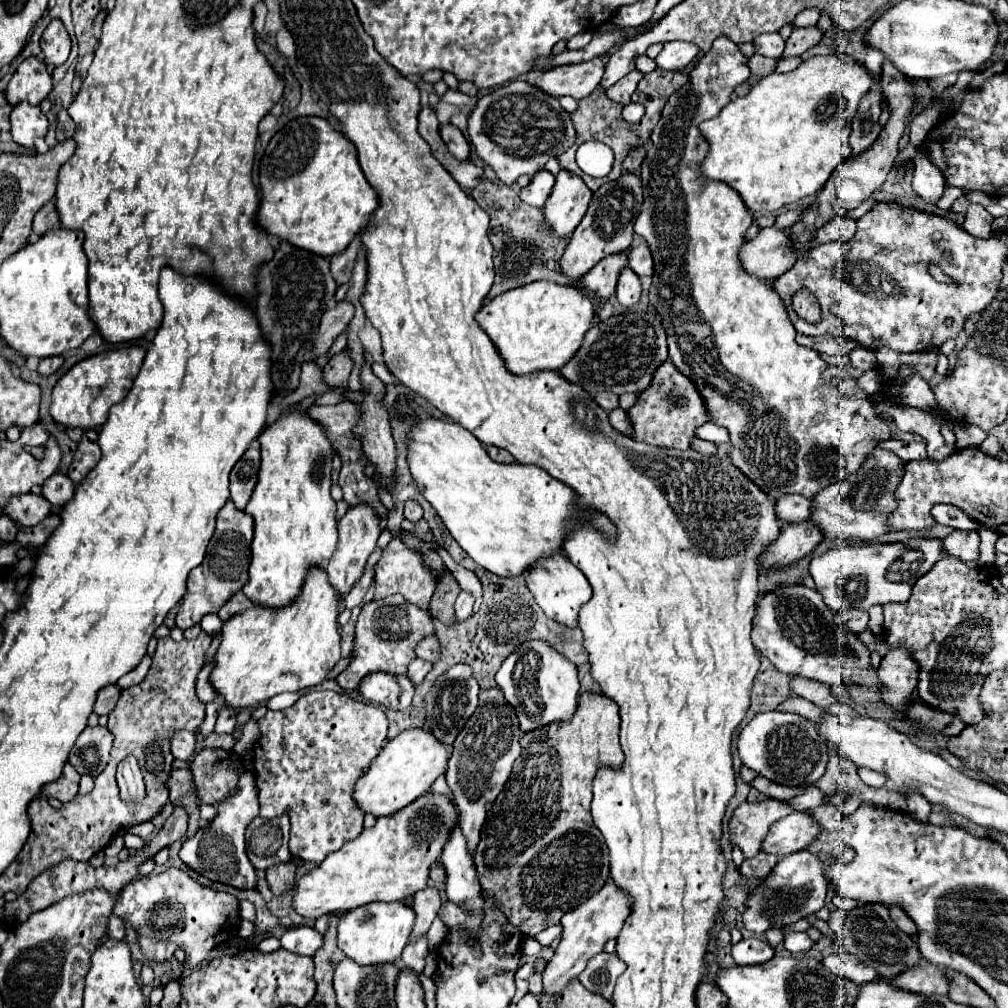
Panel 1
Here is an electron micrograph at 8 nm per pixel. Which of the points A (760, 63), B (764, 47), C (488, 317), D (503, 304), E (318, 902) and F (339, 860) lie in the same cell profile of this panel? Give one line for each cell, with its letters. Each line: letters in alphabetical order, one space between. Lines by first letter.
A
B
C D
E F

